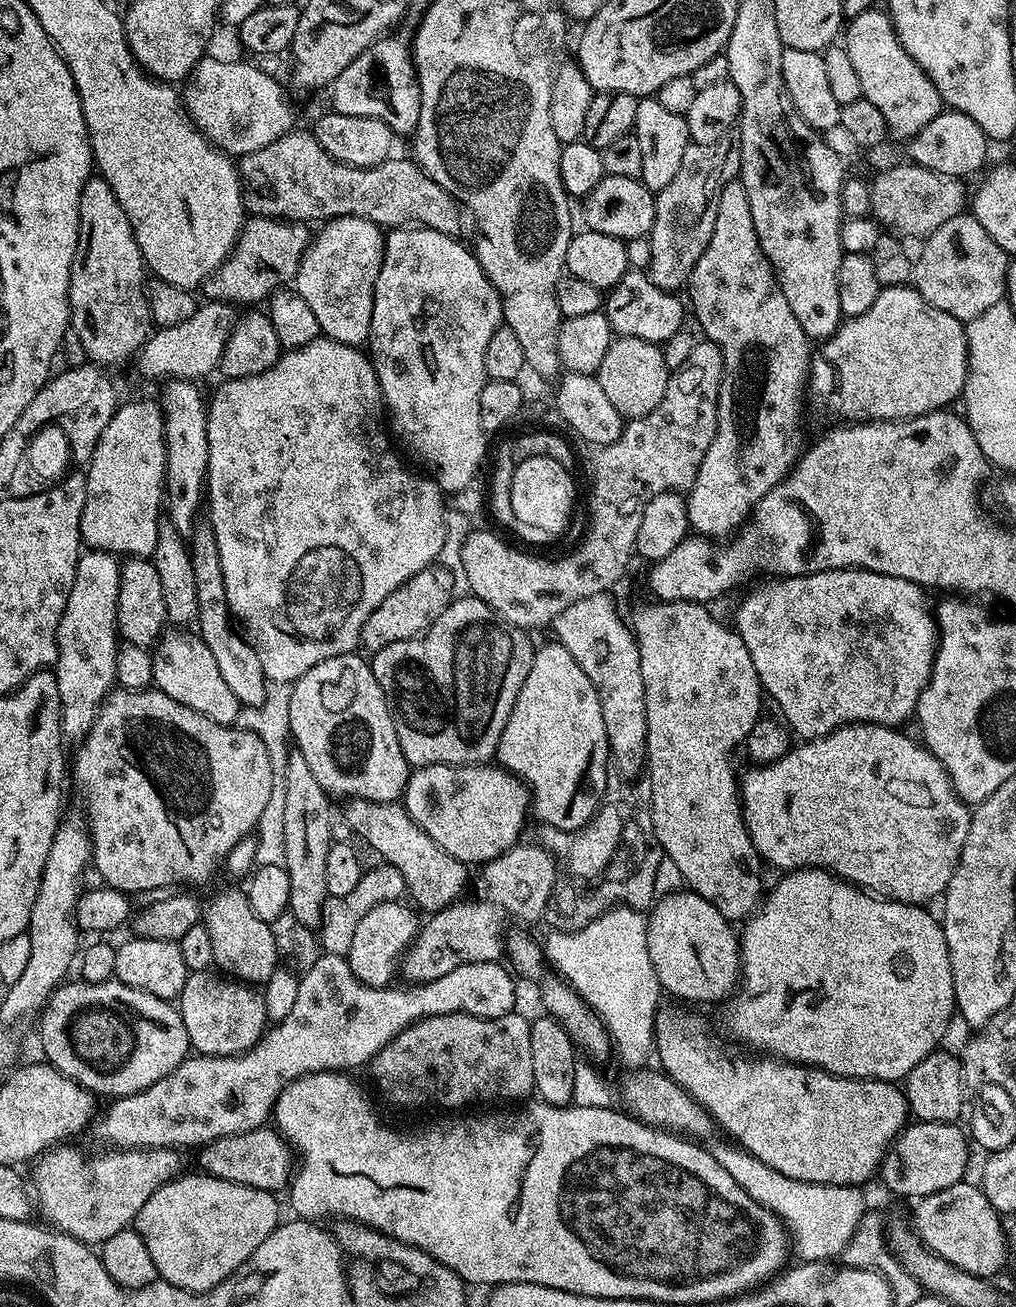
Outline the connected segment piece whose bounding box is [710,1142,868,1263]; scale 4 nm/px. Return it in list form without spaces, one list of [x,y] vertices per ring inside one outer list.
[[[711,1143],[712,1156],[755,1201],[784,1222],[795,1253],[797,1250],[799,1254],[797,1257],[807,1263],[826,1262],[839,1257],[868,1209],[863,1189],[855,1185],[808,1183],[787,1178],[743,1148],[731,1145]]]

